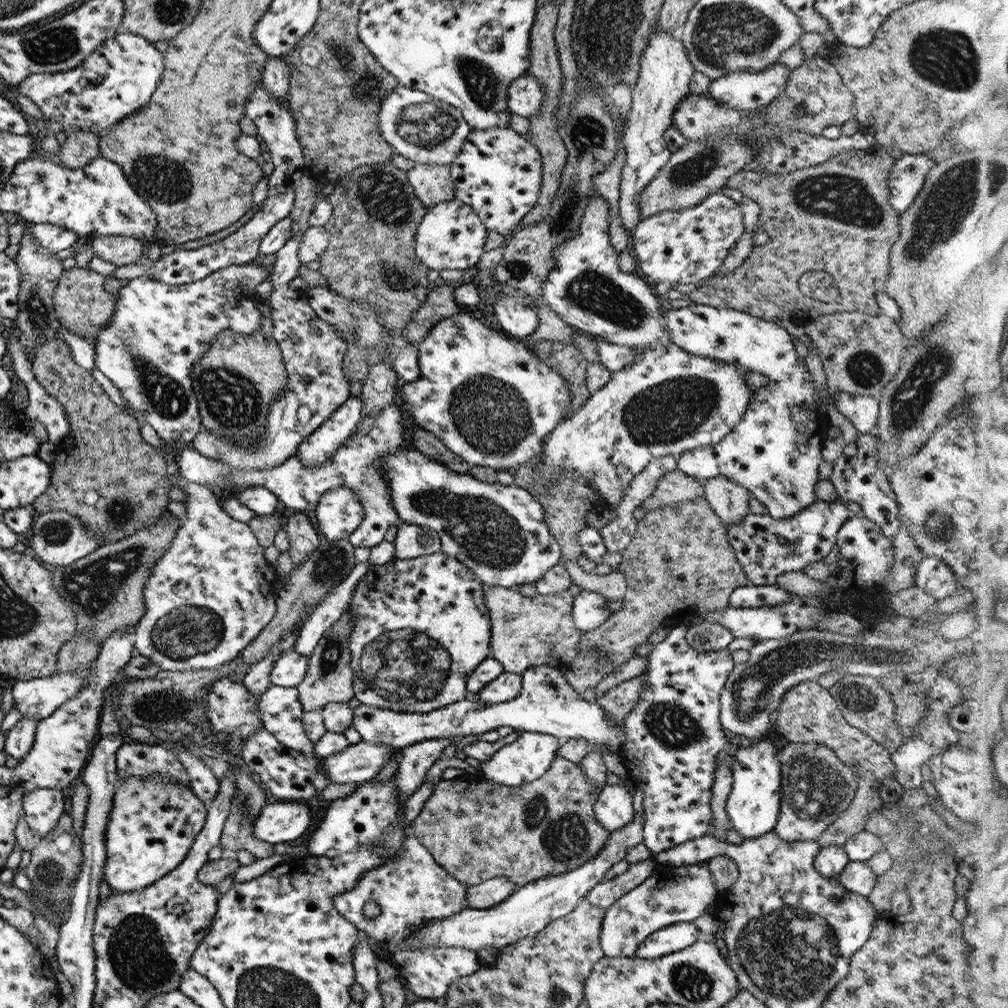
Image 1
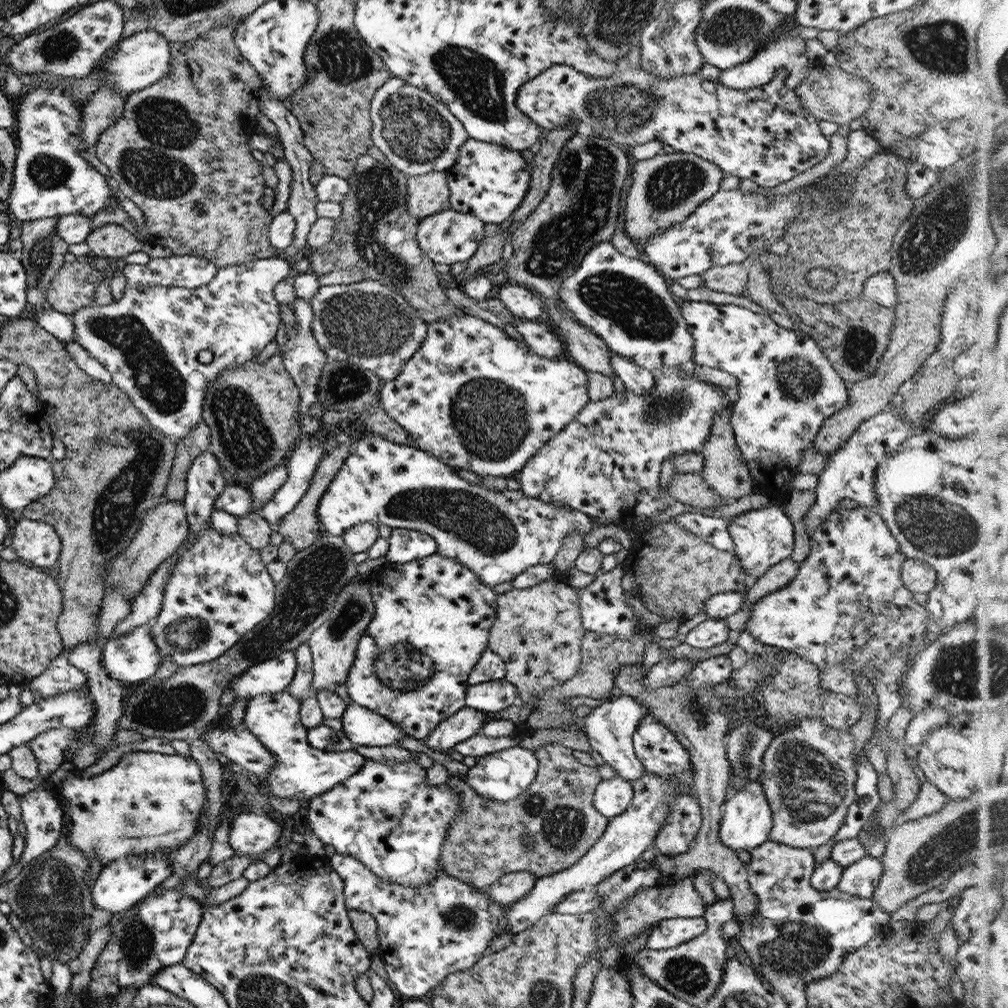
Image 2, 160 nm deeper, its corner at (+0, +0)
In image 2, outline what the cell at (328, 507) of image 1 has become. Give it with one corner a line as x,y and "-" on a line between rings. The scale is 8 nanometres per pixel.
377,435
357,439
342,461
341,468
336,470
315,508
325,535
342,537
345,531
358,523
377,523
377,526
423,533
435,542
435,553
455,560
491,589
497,584
513,581
529,566
547,565
569,533
585,534
594,529
594,519
587,514
555,508
550,503
527,498
519,490
487,490
480,484
471,484
429,453
389,442

